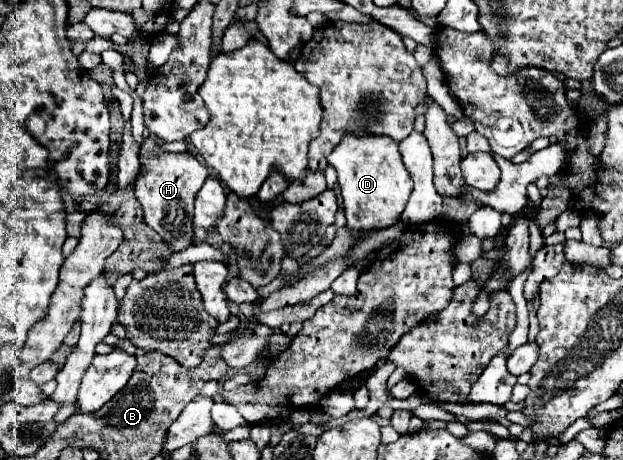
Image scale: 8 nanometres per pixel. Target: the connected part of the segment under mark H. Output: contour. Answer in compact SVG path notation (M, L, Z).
M147 138L141 148L141 164L147 166L147 172L135 180L135 196L143 206L145 224L161 234L163 242L169 244L173 252L189 248L193 244L193 202L207 180L207 168L189 152L161 152L151 138Z

